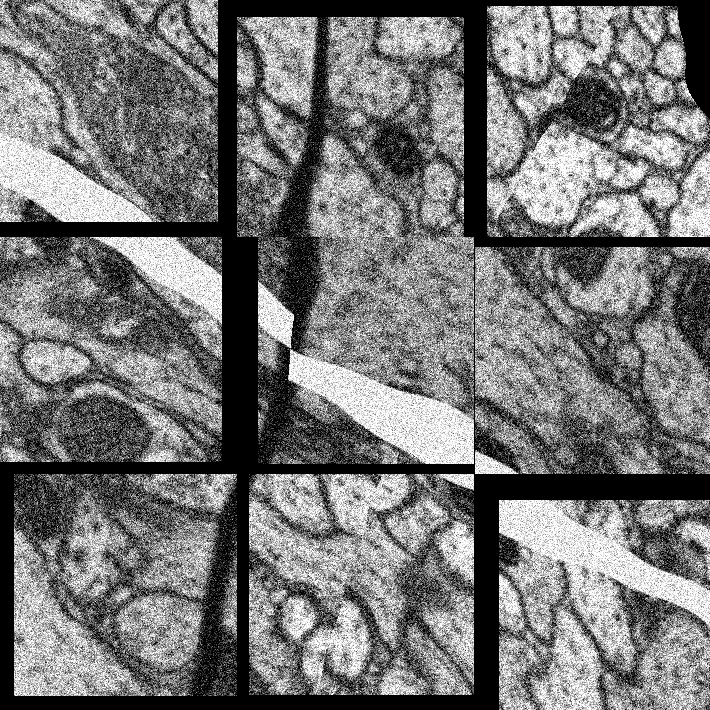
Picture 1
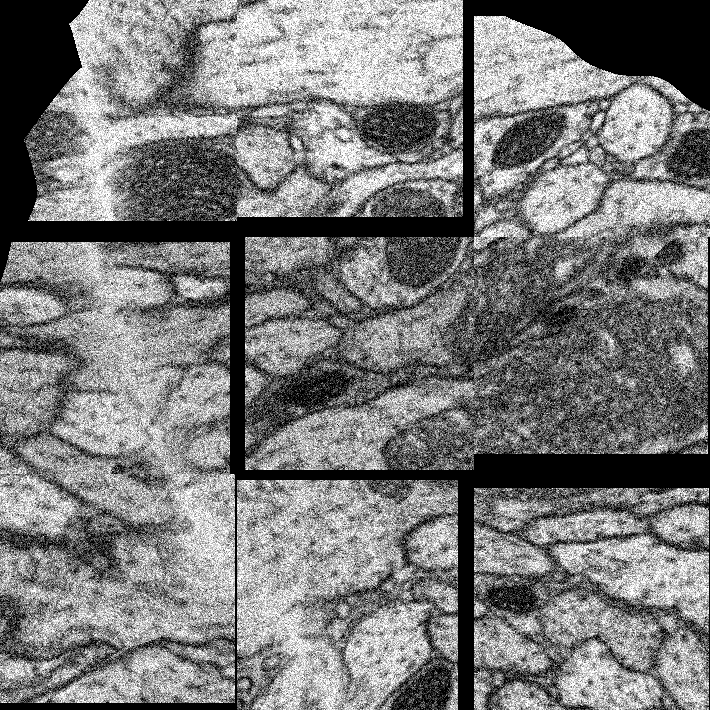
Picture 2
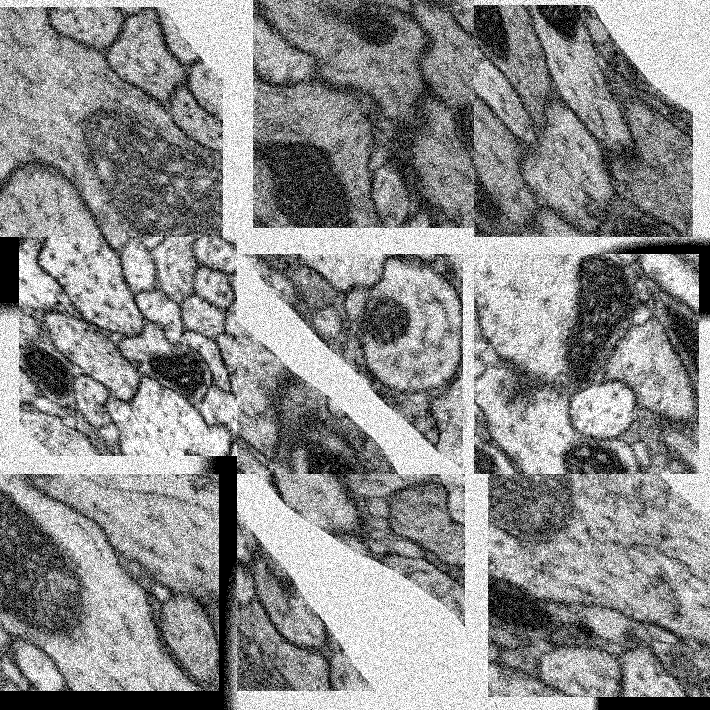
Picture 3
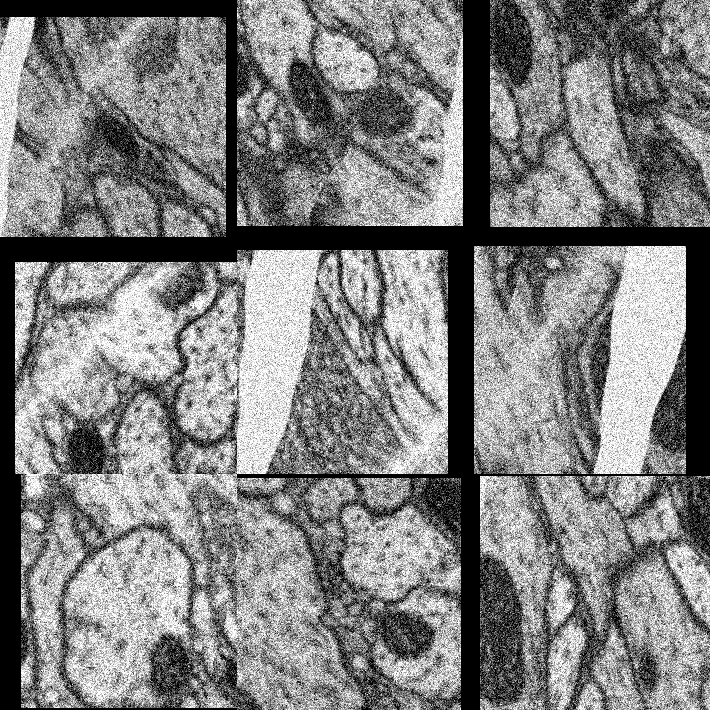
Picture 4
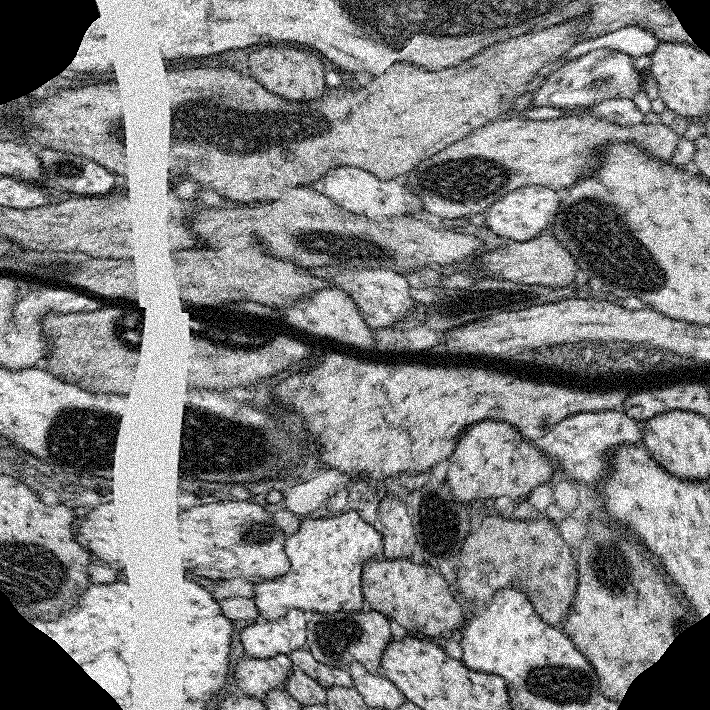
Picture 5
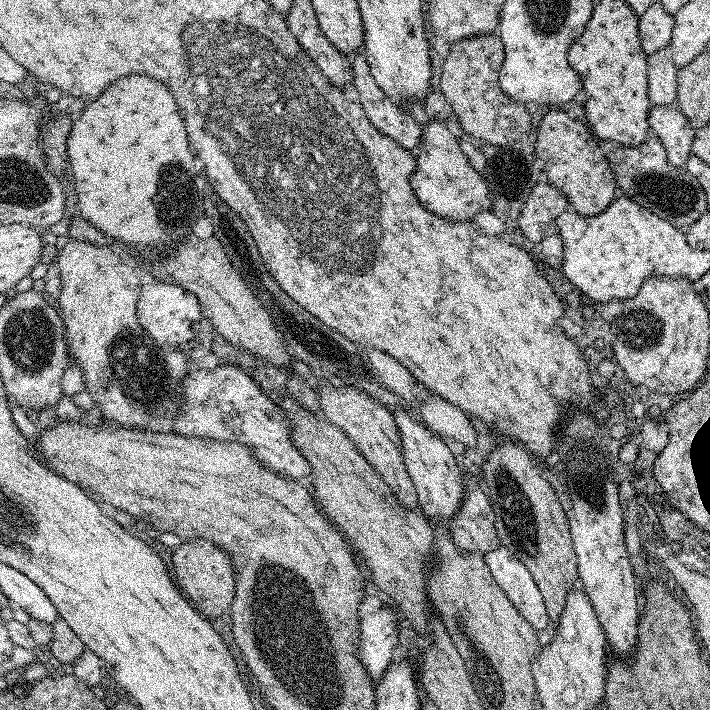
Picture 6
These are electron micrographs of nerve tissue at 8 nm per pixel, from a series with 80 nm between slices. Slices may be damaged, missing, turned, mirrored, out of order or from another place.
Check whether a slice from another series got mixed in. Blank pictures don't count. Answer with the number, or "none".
none

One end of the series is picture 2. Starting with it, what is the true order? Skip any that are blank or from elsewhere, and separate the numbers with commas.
2, 1, 4, 6, 3, 5

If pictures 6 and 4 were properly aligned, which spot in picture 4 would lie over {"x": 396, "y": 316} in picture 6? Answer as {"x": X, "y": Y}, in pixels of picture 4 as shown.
{"x": 172, "y": 100}

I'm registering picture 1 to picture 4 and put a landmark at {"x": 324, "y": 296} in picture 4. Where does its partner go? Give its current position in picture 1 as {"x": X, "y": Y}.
{"x": 164, "y": 39}

